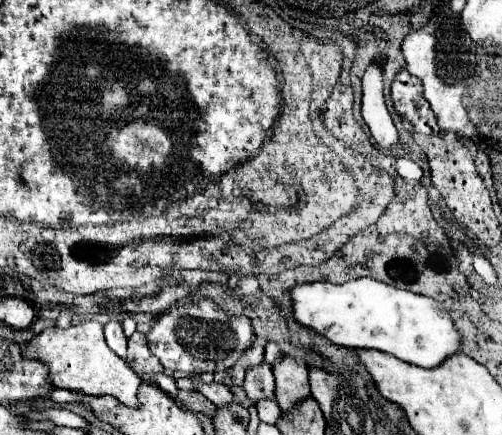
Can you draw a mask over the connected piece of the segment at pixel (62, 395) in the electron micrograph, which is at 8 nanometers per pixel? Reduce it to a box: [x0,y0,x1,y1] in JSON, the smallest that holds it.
[49,387,81,403]

